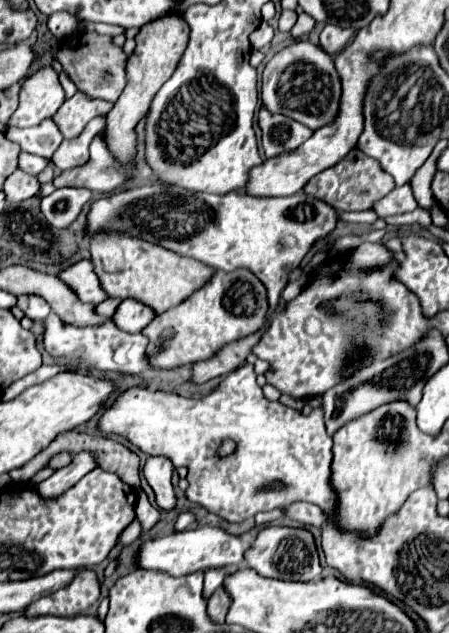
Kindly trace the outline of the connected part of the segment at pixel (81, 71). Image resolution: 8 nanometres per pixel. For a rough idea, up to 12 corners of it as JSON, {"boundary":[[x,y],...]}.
{"boundary":[[79,34],[55,48],[75,86],[115,102],[127,54],[109,36]]}

